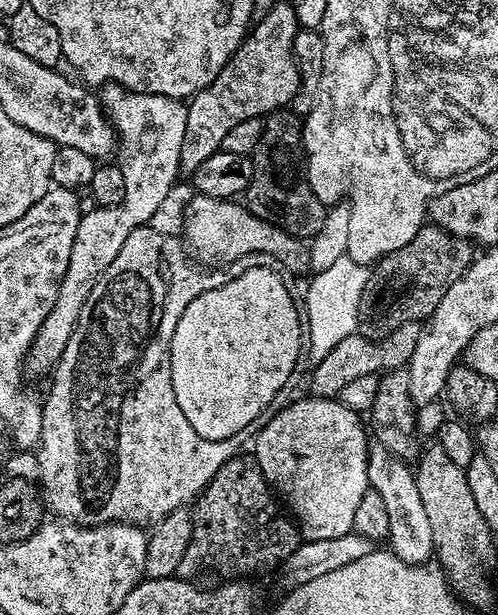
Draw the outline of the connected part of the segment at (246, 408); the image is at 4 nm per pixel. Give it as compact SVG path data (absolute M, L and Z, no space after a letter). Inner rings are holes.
M258 264L251 269L240 271L234 275L227 285L215 286L210 292L201 293L187 304L183 314L176 324L175 335L172 336L172 344L169 349L169 359L171 360L171 378L172 388L175 391L175 398L179 403L179 408L183 411L183 416L191 424L191 428L204 439L215 440L227 439L235 434L247 430L247 426L253 423L278 396L279 392L286 386L290 380L299 360L299 354L303 352L303 322L300 309L295 306L295 302L281 280L280 276L273 270Z

